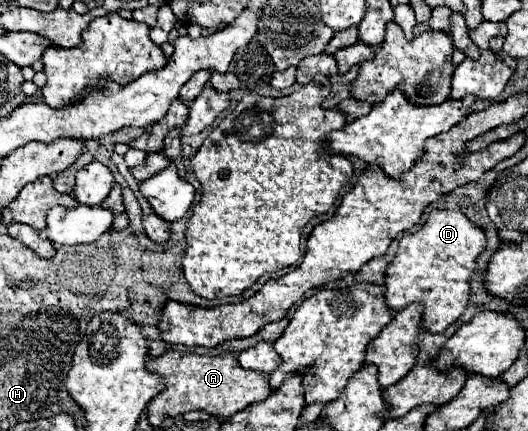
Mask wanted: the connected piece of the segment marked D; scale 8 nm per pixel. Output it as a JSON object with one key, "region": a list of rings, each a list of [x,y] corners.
{"region":[[[433,210],[429,220],[413,234],[399,240],[399,250],[385,274],[385,304],[399,312],[411,302],[423,304],[421,328],[431,334],[443,332],[453,324],[469,300],[469,276],[475,272],[475,260],[485,250],[485,232],[471,224],[457,210]]]}

